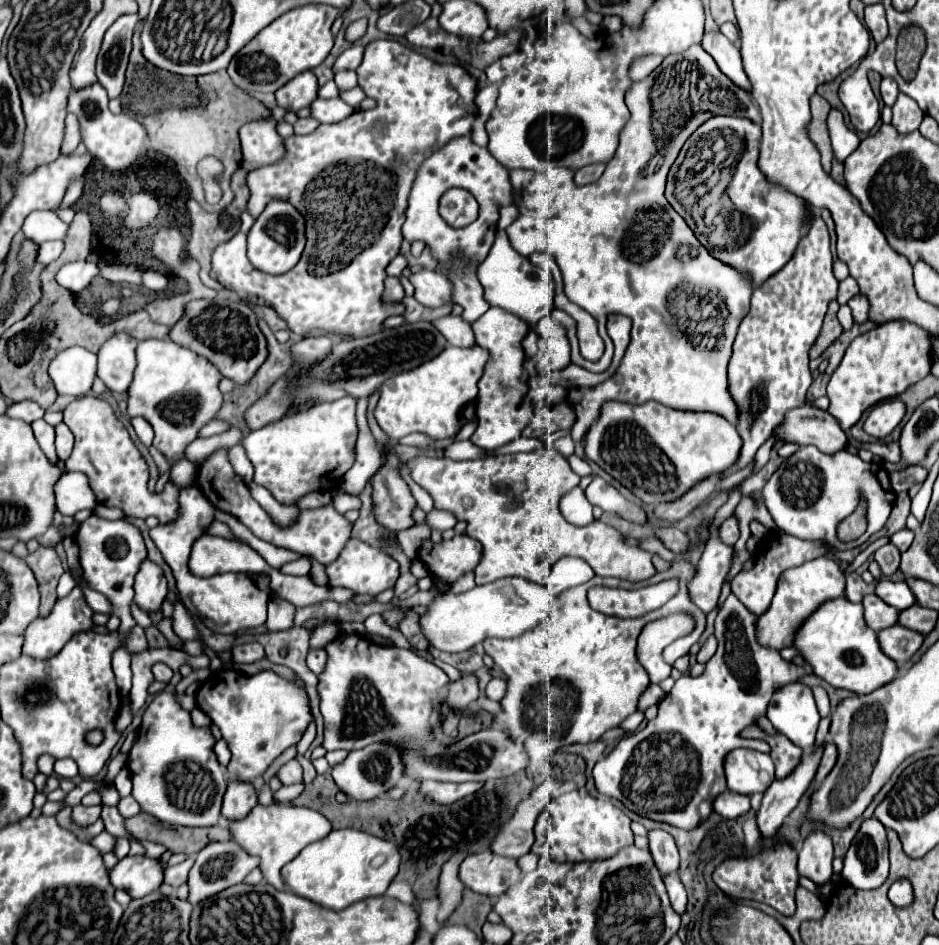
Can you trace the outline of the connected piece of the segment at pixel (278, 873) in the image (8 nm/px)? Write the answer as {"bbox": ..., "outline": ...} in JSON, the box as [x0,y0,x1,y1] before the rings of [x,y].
{"bbox":[228,804,332,890],"outline":[[[258,804],[244,820],[230,822],[228,828],[232,832],[232,838],[248,854],[260,858],[260,870],[264,874],[264,880],[278,890],[286,890],[282,868],[288,862],[292,862],[302,848],[326,838],[326,834],[332,830],[332,824],[312,808],[298,808],[292,804],[272,804],[272,806]]]}

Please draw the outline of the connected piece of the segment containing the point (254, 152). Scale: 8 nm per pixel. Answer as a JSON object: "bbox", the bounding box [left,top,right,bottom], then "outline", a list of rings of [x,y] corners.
{"bbox":[240,120,284,170],"outline":[[[256,120],[244,124],[240,128],[240,140],[244,152],[244,170],[256,170],[284,158],[284,138],[276,132],[274,120]]]}

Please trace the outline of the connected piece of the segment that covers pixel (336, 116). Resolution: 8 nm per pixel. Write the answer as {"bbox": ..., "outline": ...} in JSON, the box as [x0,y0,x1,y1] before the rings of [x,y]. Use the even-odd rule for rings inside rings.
{"bbox":[312,98,354,122],"outline":[[[316,98],[316,100],[312,102],[312,106],[314,106],[314,110],[320,106],[320,108],[322,108],[322,114],[330,116],[330,122],[340,122],[340,120],[348,118],[348,116],[354,112],[352,106],[348,106],[344,100],[338,100],[338,98],[334,98],[334,100]]]}

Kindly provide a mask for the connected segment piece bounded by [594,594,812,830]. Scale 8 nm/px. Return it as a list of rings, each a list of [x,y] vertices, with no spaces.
[[[734,594],[724,600],[716,616],[714,632],[714,636],[718,638],[718,650],[708,660],[706,670],[698,678],[682,674],[676,680],[672,692],[666,694],[664,700],[660,700],[658,716],[650,720],[642,732],[632,732],[624,736],[606,758],[596,762],[594,782],[600,794],[618,798],[628,810],[638,816],[646,816],[656,822],[666,822],[682,830],[694,830],[714,812],[712,802],[716,800],[716,794],[722,794],[726,790],[726,754],[736,748],[754,748],[760,752],[770,752],[766,740],[744,738],[742,730],[756,726],[758,718],[766,716],[768,702],[772,700],[772,694],[780,690],[780,686],[798,682],[800,678],[812,674],[812,666],[796,666],[792,662],[786,662],[778,652],[760,646],[754,636],[754,622],[756,616],[748,612]]]

